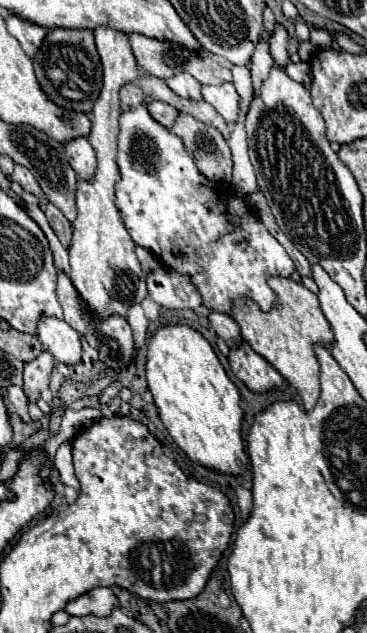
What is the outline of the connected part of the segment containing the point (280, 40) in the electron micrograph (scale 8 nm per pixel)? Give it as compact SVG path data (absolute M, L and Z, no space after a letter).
M274 23L274 31L272 31L272 35L268 35L268 37L264 37L264 41L268 43L268 47L270 47L270 55L272 55L272 59L274 59L274 63L278 65L278 67L286 67L288 63L290 63L290 53L288 53L288 31L286 31L286 27L282 25L282 23Z

